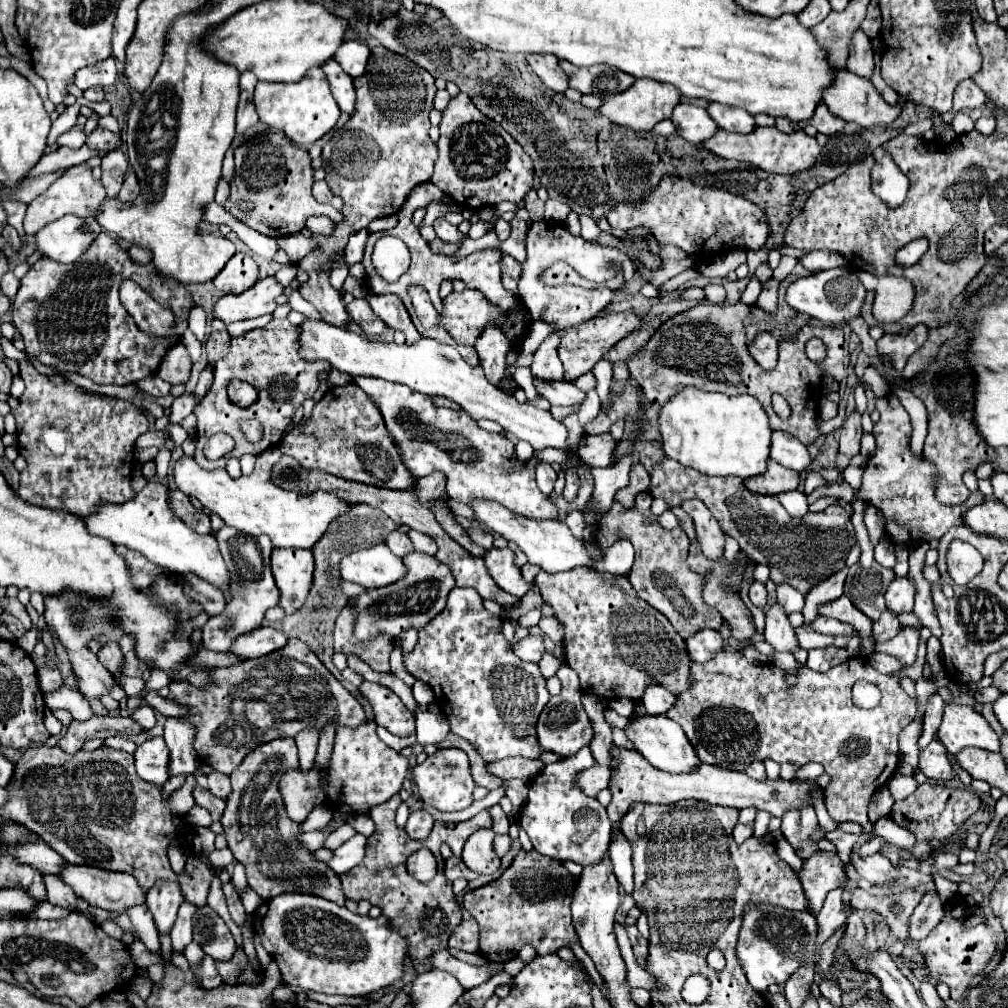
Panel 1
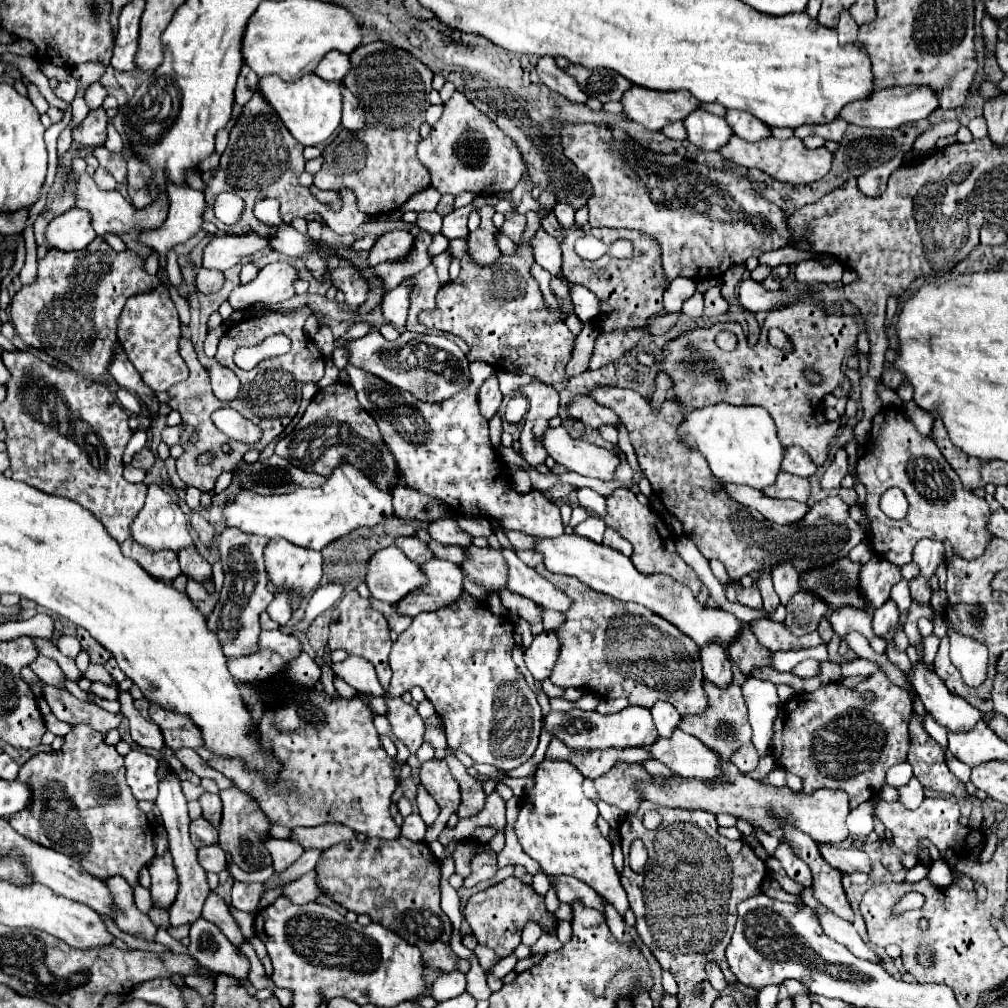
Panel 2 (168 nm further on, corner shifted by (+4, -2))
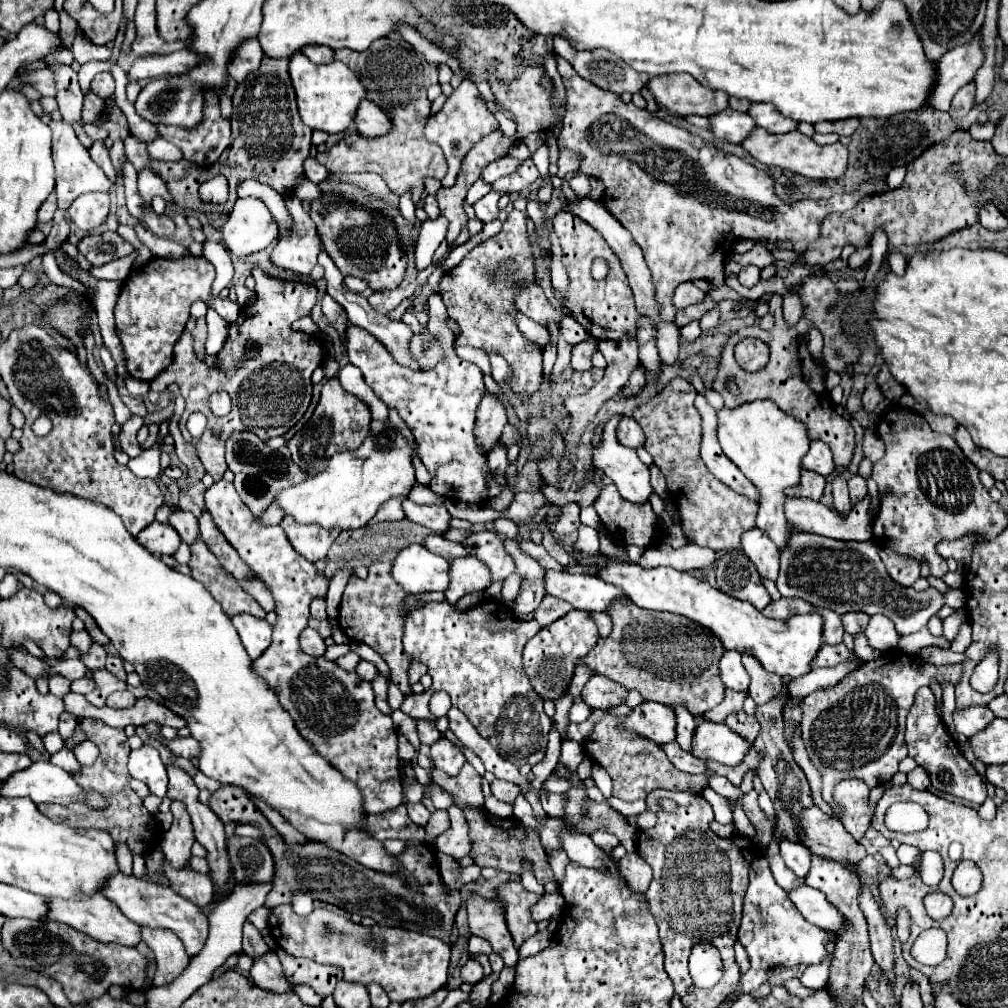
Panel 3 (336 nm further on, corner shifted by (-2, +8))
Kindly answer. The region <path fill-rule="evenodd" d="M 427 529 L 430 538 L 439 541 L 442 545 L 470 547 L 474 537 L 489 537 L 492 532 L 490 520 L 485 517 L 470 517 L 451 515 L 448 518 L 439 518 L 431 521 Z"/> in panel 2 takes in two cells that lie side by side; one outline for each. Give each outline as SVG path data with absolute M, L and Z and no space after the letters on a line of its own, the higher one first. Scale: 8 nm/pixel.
M454 515L448 518L439 518L438 521L431 521L427 529L430 538L439 541L442 545L458 546L461 548L470 547L474 537L464 531L458 525Z
M454 515L461 529L470 533L471 537L489 537L492 532L490 520L485 517Z

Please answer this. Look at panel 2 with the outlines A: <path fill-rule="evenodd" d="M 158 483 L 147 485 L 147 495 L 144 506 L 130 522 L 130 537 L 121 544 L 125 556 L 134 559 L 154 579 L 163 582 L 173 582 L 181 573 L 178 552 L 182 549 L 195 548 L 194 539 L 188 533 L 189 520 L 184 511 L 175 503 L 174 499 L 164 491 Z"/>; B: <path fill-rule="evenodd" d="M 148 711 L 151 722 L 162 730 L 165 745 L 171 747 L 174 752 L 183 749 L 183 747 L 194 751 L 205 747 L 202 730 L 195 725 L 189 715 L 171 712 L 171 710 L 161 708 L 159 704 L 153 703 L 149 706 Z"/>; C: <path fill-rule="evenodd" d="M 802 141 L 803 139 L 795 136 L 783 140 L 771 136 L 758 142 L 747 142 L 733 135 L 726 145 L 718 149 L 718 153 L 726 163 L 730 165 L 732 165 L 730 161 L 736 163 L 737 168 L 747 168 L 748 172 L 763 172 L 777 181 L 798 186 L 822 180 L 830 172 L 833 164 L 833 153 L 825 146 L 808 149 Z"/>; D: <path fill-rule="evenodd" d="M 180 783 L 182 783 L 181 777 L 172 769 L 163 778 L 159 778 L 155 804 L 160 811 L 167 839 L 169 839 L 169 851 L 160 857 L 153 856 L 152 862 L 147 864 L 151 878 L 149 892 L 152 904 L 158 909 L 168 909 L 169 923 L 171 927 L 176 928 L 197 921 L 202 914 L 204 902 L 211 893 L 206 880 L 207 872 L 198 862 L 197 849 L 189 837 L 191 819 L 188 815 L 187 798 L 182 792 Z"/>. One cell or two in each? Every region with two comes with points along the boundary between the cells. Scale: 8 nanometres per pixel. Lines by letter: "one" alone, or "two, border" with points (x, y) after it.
A: two, border (129, 540), (141, 544), (151, 552), (169, 549), (176, 554)
B: one
C: one
D: two, border (169, 851), (178, 883), (176, 896), (169, 910)

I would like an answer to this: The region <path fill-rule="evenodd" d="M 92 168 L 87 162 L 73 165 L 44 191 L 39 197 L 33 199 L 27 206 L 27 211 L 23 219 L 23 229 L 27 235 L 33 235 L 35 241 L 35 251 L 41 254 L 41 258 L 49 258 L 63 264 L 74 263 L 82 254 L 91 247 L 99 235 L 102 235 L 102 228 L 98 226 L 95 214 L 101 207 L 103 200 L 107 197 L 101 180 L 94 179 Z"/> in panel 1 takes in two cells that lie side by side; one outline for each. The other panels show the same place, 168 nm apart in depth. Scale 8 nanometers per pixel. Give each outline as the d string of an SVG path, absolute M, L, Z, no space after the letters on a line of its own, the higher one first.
M87 162L73 165L44 191L39 197L33 199L27 206L27 211L23 219L23 229L27 235L34 235L39 229L44 228L48 223L53 223L56 219L61 219L63 215L77 215L77 217L95 216L103 200L107 197L101 180L94 179L92 168Z
M63 215L61 219L56 219L53 223L48 223L44 228L39 229L33 235L35 241L35 251L41 254L41 258L49 258L63 264L74 263L82 254L91 247L99 235L102 235L102 228L98 226L95 216L77 217L77 215Z

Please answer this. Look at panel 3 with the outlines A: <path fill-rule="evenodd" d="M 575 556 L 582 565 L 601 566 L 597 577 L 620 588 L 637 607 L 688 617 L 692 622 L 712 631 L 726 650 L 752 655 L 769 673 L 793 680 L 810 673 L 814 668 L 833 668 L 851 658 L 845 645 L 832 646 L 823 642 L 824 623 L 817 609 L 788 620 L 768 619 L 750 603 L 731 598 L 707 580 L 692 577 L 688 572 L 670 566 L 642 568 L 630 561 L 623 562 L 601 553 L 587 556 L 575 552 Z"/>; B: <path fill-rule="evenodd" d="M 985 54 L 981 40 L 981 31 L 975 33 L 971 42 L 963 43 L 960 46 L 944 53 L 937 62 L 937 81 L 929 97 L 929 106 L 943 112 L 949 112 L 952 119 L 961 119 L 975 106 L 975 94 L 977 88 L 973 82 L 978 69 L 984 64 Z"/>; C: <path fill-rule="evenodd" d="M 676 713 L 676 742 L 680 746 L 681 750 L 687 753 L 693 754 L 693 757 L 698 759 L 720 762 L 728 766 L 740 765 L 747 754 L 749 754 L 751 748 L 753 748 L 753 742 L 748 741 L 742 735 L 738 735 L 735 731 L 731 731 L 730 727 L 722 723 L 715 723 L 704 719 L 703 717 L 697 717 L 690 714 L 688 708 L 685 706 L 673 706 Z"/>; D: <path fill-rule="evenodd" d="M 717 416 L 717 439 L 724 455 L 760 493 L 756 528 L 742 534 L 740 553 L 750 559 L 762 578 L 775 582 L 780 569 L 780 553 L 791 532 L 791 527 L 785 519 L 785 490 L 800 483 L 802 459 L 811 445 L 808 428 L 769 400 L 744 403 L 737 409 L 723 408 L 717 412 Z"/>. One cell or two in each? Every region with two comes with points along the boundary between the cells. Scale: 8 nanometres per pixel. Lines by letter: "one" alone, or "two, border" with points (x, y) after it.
A: two, border (824, 643), (816, 652), (816, 656), (810, 664), (811, 669)
B: two, border (972, 82), (967, 82), (952, 97), (949, 111)
C: two, border (698, 718), (691, 740), (692, 753)
D: two, border (756, 528), (759, 528), (781, 549)

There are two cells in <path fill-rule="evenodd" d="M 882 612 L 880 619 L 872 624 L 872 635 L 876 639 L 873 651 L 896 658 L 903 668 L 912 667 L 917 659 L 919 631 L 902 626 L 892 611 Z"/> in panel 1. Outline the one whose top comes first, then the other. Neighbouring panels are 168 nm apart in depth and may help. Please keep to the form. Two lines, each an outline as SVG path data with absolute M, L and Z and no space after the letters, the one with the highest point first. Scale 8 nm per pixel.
M885 609L885 611L882 612L880 619L872 624L872 635L876 639L876 644L882 644L885 643L885 641L894 639L902 628L898 617L894 615L892 611Z
M902 626L898 635L885 643L874 644L874 652L886 653L896 658L904 667L912 667L914 665L919 646L919 631L915 628Z

